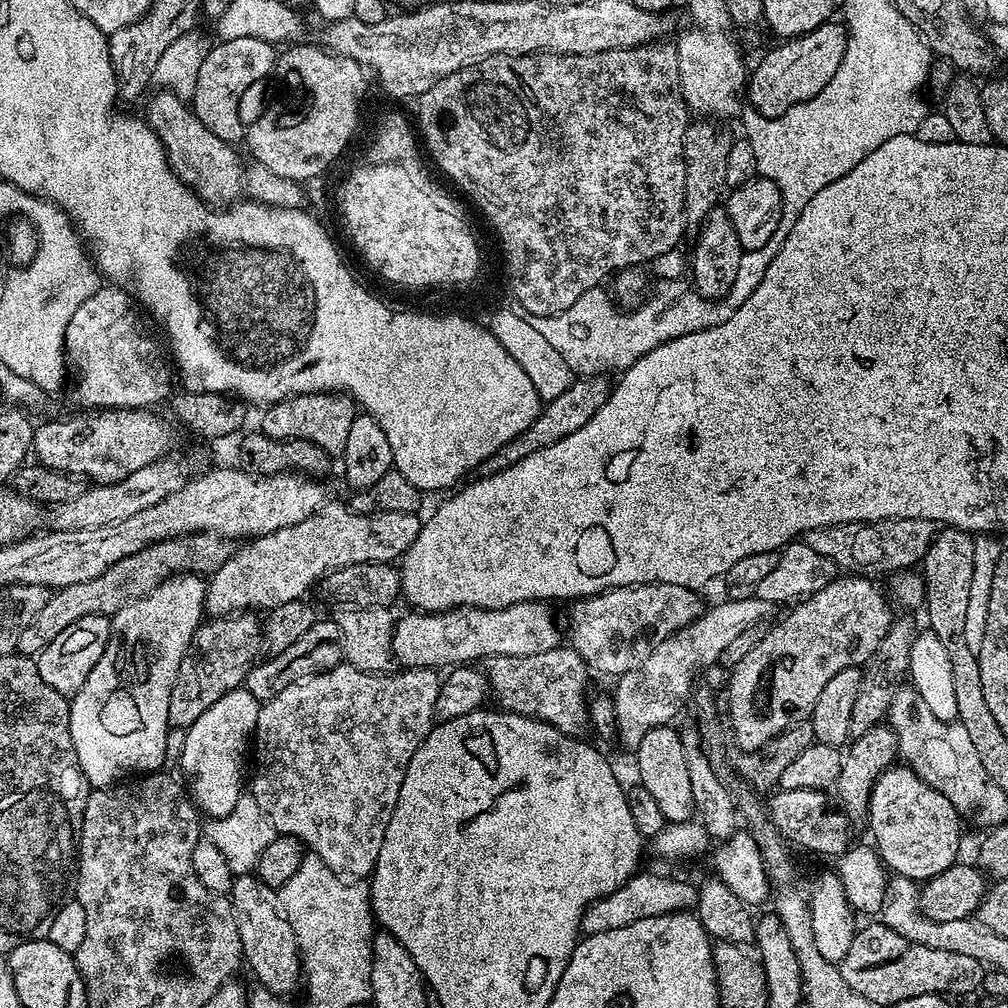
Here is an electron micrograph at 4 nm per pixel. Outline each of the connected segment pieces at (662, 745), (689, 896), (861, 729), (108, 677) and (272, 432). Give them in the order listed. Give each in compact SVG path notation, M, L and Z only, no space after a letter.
M665 726L663 728L655 728L650 730L642 738L642 742L634 749L634 756L636 756L636 772L638 775L638 783L643 786L646 790L650 790L650 795L653 796L656 801L658 801L658 807L661 808L662 814L664 815L665 821L669 824L682 824L693 819L696 807L694 806L694 789L690 787L690 766L686 766L686 748L684 747L683 735L678 731L675 732L675 727Z
M637 871L618 890L595 900L584 909L580 931L584 936L602 934L606 930L618 930L638 922L642 918L654 918L671 912L687 912L696 907L697 885L687 884L684 880L675 880L672 876L659 876L656 872Z
M911 615L893 619L890 630L886 630L886 638L882 638L882 646L868 659L863 669L865 682L858 690L858 699L854 702L854 711L850 718L850 737L866 734L874 725L881 723L891 713L892 703L901 685L909 679L910 648L914 646L914 638L918 625L911 620Z
M196 574L170 576L167 580L163 580L154 591L147 592L144 596L139 596L137 600L131 600L127 606L122 610L118 610L110 617L112 621L110 642L106 646L102 658L98 658L98 666L94 666L94 670L90 670L90 678L86 678L86 682L82 682L82 690L78 690L78 694L71 697L70 700L70 738L74 738L74 750L78 754L78 764L82 766L82 774L88 779L89 785L93 789L110 788L113 784L123 781L133 774L151 774L159 772L165 767L164 755L168 752L168 732L170 733L168 722L168 715L170 714L170 690L174 690L174 682L178 678L178 670L182 666L190 642L196 637L196 629L200 627L202 621L205 619L205 587L205 581Z
M304 392L301 396L288 396L277 404L263 409L264 417L258 424L259 431L275 440L301 440L314 442L330 454L343 453L350 422L358 415L358 405L343 392Z

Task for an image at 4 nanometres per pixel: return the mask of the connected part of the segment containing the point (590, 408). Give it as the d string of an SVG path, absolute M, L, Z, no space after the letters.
M601 374L574 379L572 385L564 393L547 401L541 407L538 418L534 422L530 422L530 426L526 426L526 430L522 430L522 434L515 436L507 446L498 449L486 463L480 465L479 475L489 476L491 472L497 472L508 467L509 464L526 458L526 454L534 454L534 450L542 450L546 446L554 446L554 442L562 442L562 438L566 438L566 434L574 434L574 430L582 430L582 426L586 426L586 422L590 422L590 418L594 418L594 414L598 414L598 410L602 410L610 391L608 378L607 375Z

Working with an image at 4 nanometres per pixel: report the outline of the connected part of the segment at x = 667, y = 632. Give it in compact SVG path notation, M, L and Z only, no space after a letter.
M635 584L632 588L611 588L608 592L599 592L597 596L585 596L573 603L572 608L572 640L570 646L578 655L580 655L584 663L588 665L595 673L605 672L611 678L619 678L624 673L634 670L634 666L638 666L646 658L650 658L650 654L661 644L672 637L675 632L682 631L683 628L688 627L695 620L699 620L700 616L706 611L706 604L700 601L701 593L695 588L687 588L686 586L674 586L673 584Z

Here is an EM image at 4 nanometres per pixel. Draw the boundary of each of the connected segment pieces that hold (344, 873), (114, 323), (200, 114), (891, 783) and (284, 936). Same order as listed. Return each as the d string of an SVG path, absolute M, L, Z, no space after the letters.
M341 662L329 672L317 676L308 676L305 680L297 680L295 684L286 686L274 698L263 701L256 719L254 733L254 752L256 748L256 773L250 776L250 794L258 802L260 813L272 825L279 835L293 836L304 845L311 855L319 857L332 872L341 878L368 878L378 862L378 850L382 850L382 838L386 838L386 826L390 822L390 814L394 814L394 806L398 802L398 794L402 790L402 778L406 778L406 766L410 758L418 750L418 746L428 737L428 731L434 727L434 715L441 677L431 667L405 667L387 674L379 672L363 672L347 662Z
M102 286L86 302L82 302L82 306L74 312L74 318L70 318L64 335L64 351L71 367L73 364L80 375L76 384L76 400L85 404L85 409L151 409L156 406L152 404L159 400L169 399L173 391L172 380L174 384L169 357L161 341L156 341L144 329L139 315L137 305L124 289Z
M230 38L209 47L202 70L198 70L198 82L194 86L190 107L210 134L229 142L245 139L246 120L240 117L240 103L251 84L258 83L267 72L273 71L277 55L273 45L258 38Z
M907 766L884 769L868 799L866 827L872 831L880 859L895 875L917 882L933 880L957 863L960 852L961 813Z
M240 874L233 879L230 899L240 939L240 954L246 968L248 964L249 970L256 975L255 983L281 998L292 994L288 992L294 991L296 984L298 988L302 980L300 951L288 919L280 911L277 893L266 887L255 874Z

